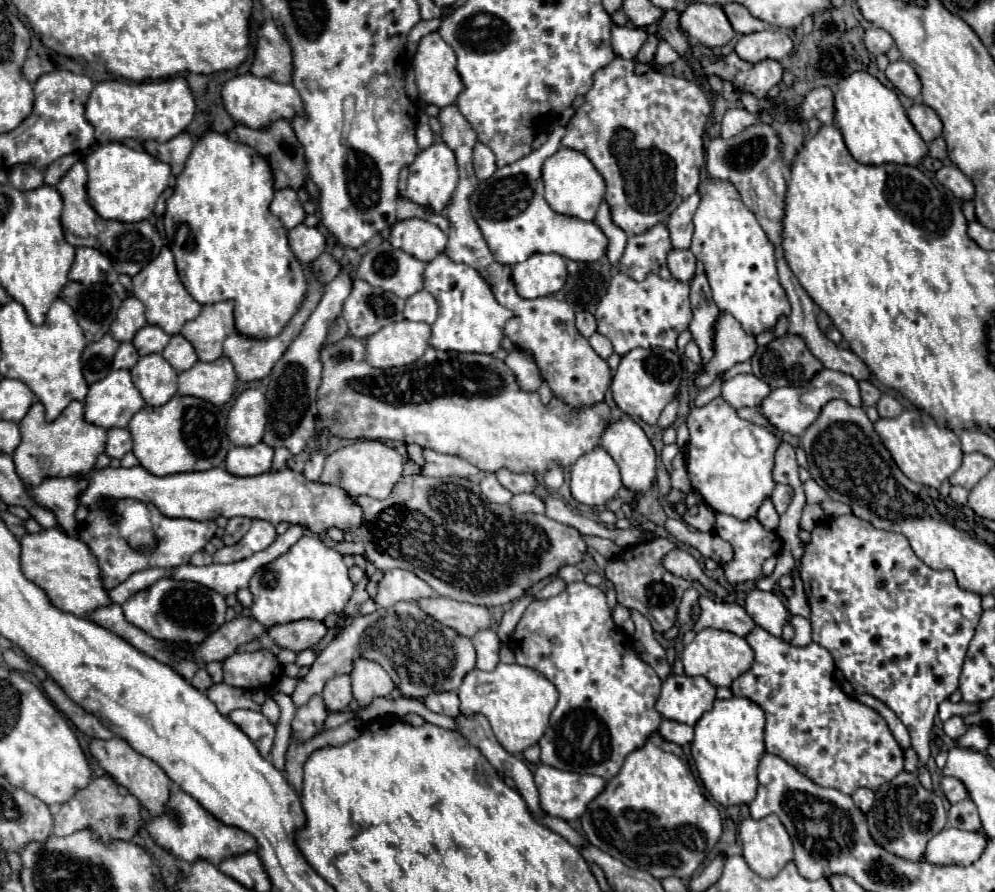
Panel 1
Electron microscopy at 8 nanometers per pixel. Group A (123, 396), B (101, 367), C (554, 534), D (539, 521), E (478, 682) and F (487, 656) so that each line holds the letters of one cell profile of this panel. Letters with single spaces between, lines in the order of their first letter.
A
B
C D
E
F

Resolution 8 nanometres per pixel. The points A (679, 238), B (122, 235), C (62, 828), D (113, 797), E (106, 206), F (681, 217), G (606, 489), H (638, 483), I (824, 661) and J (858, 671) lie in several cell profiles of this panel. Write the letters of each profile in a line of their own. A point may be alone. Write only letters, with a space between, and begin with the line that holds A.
A F
B
C D
E
G
H
I
J

